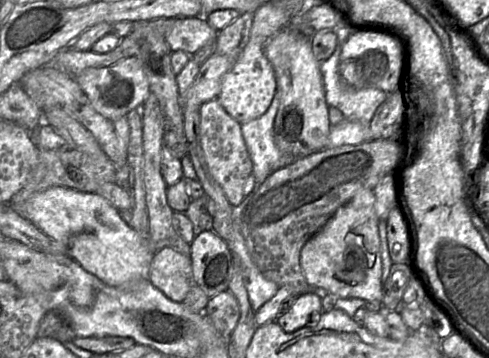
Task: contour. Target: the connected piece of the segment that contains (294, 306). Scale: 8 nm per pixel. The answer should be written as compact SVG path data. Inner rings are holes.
M306 292L286 304L276 322L287 333L317 323L322 314L322 298L315 292Z

